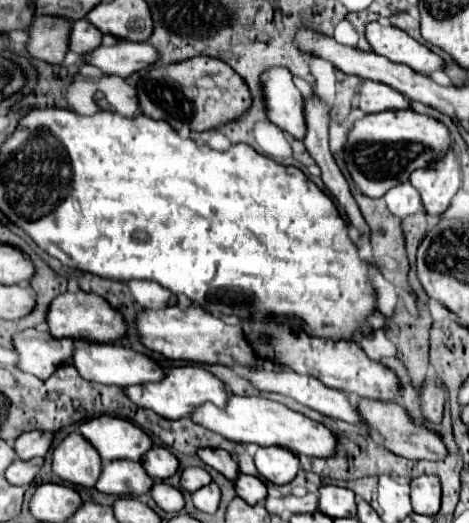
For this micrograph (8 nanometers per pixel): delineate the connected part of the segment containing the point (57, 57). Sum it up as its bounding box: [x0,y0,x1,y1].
[27,16,69,64]

